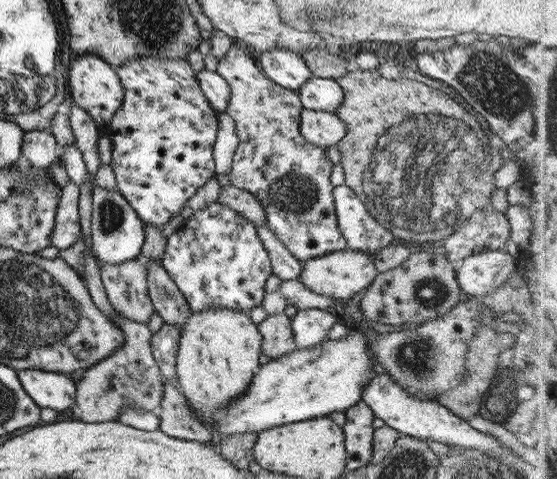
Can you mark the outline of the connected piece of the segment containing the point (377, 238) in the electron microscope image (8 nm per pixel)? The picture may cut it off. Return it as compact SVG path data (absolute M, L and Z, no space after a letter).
M339 185L339 187L332 187L332 198L334 214L336 215L336 224L341 237L345 240L346 249L360 251L361 253L366 253L373 257L376 251L384 248L389 243L393 244L393 246L401 245L405 247L410 254L424 252L432 248L432 246L428 244L419 245L415 243L414 239L393 236L387 228L381 227L381 224L377 223L377 220L367 213L365 206L359 201L359 198L346 186Z

